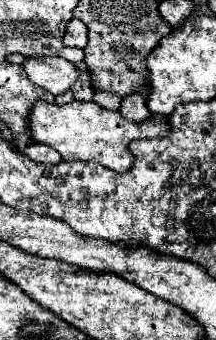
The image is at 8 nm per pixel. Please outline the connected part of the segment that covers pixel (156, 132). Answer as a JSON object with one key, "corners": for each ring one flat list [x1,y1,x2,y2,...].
{"corners":[[38,101,28,115,30,137,36,143,54,147,64,161,96,161,112,171,124,173,132,161,126,145,134,139,152,139,164,137,170,133,168,123,161,119,150,118,141,123,126,121,118,111,106,111,94,101,72,101,66,105]]}

